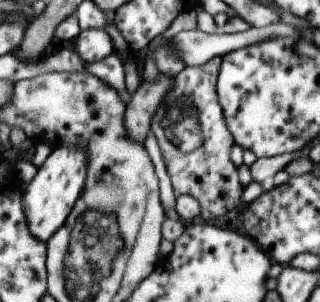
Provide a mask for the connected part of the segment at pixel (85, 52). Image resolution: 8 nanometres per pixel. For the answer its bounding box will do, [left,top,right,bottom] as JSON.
[75,29,115,63]

